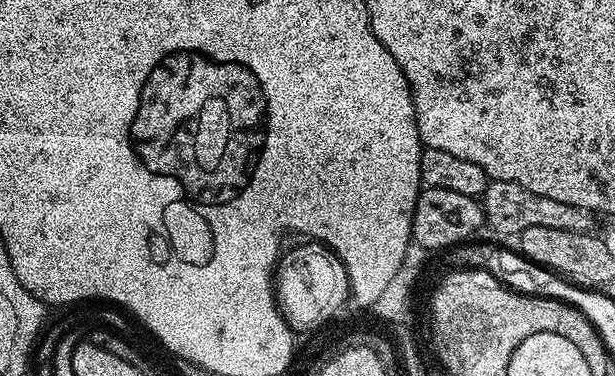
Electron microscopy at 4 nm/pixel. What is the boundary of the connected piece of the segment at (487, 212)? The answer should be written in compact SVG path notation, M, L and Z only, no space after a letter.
M491 180L482 194L482 206L487 226L493 227L500 235L518 237L526 229L534 225L546 225L546 229L566 229L566 233L589 234L596 223L597 216L586 209L578 209L578 205L562 205L562 201L554 201L551 197L542 197L538 193L530 193L530 189L522 189L522 185L510 181Z

